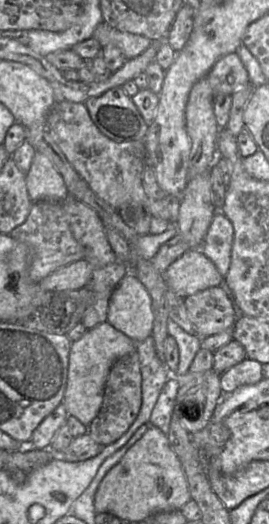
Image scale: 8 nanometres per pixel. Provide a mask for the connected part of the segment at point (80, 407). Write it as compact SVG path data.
M105 321L79 340L72 342L69 355L68 380L63 404L69 416L88 426L97 416L104 396L105 384L114 362L136 350L136 342Z

